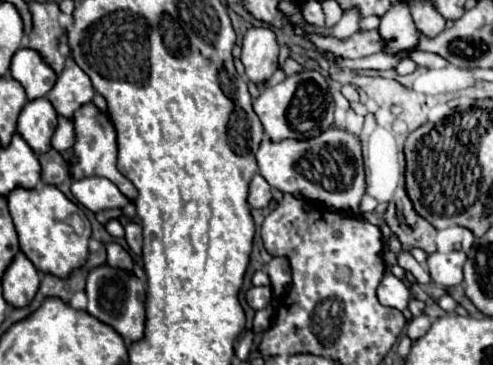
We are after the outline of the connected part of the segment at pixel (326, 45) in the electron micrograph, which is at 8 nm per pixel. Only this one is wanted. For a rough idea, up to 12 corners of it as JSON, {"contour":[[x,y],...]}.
{"contour":[[377,31],[355,33],[347,41],[309,35],[317,49],[345,57],[379,53]]}

